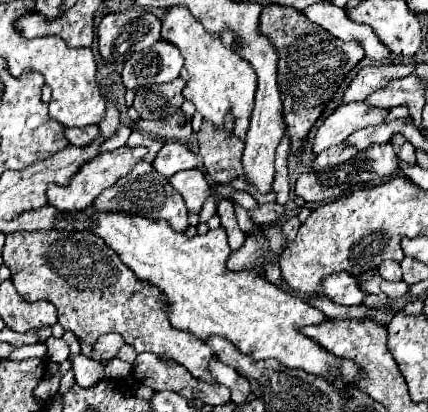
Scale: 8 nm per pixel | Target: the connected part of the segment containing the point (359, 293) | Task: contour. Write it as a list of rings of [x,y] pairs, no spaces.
[[[338,272],[328,276],[324,282],[324,294],[342,306],[354,306],[354,304],[362,304],[364,300],[364,290],[358,286],[358,280],[354,274],[350,272]]]

